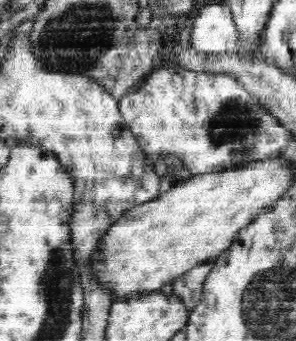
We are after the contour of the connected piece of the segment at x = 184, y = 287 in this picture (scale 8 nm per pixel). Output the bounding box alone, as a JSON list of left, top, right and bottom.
[172,259,214,310]

